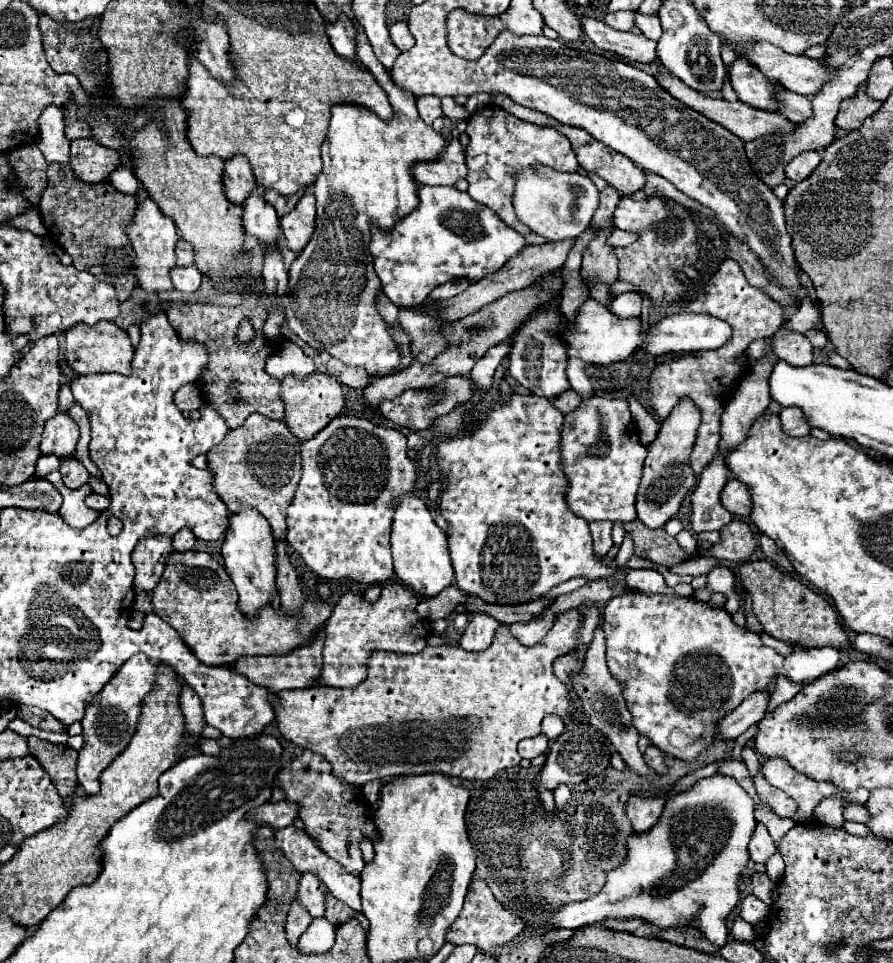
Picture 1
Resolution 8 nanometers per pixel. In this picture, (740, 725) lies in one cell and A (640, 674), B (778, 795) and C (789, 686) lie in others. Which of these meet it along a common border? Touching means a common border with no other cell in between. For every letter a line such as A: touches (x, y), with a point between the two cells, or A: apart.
A: touches (738, 706)
B: apart
C: touches (769, 700)

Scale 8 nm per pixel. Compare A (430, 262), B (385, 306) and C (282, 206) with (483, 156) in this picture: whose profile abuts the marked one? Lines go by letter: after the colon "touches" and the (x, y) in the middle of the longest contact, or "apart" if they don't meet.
A: touches (494, 213)
B: apart
C: apart

